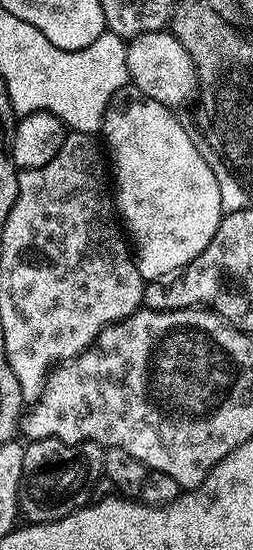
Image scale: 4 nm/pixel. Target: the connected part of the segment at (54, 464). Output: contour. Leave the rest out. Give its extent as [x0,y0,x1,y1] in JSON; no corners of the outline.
[18,438,105,523]

